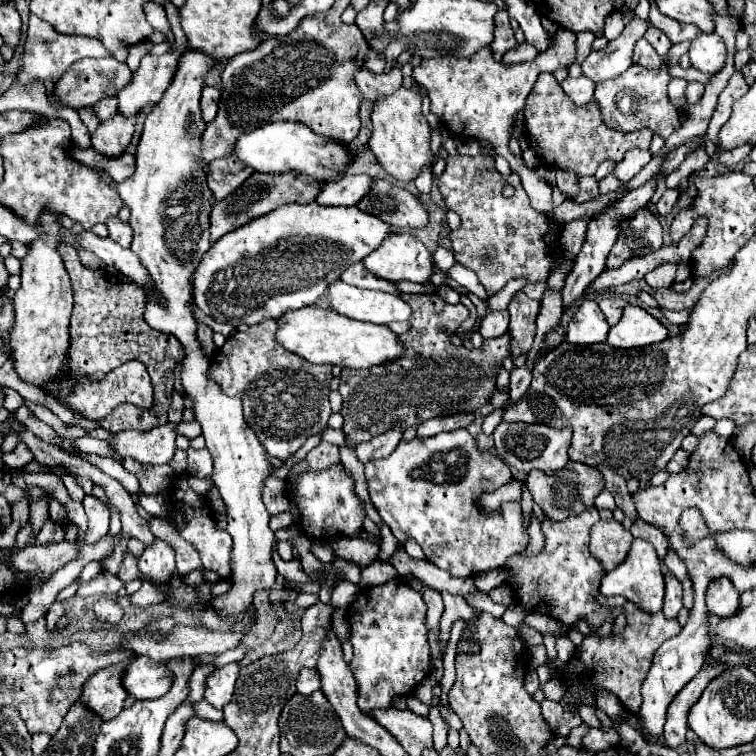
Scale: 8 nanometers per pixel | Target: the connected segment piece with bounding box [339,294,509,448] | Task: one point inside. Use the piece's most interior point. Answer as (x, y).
(436, 379)

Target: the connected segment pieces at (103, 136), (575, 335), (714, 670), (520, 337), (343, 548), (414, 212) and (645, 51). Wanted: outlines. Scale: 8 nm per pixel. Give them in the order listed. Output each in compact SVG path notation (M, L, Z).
M115 114L111 120L99 124L99 128L91 134L93 148L105 158L119 158L121 152L113 150L113 146L127 146L135 132L135 118L127 122L127 118L119 118Z
M585 300L583 304L579 304L567 326L567 340L571 344L597 344L605 342L607 334L609 324L597 302Z
M711 664L703 666L701 672L673 698L669 710L667 710L667 722L665 722L665 744L669 748L677 748L681 744L685 744L687 740L687 712L691 710L691 706L701 698L701 692L707 688L707 684L719 676L725 670L725 666L721 664Z
M517 292L509 302L509 336L511 336L511 358L517 358L521 354L527 354L533 346L533 338L537 332L537 312L539 302L527 298L523 292Z
M337 538L331 542L331 548L335 550L337 558L343 558L347 562L353 562L359 568L365 568L377 560L379 546L361 538Z
M375 180L367 198L359 202L363 212L377 216L379 220L395 228L425 228L429 224L429 210L419 196L389 184L387 180Z
M639 38L635 42L635 50L633 50L633 64L647 70L647 68L659 68L659 64L663 64L663 60L659 58L659 54L651 48L651 44L645 38Z

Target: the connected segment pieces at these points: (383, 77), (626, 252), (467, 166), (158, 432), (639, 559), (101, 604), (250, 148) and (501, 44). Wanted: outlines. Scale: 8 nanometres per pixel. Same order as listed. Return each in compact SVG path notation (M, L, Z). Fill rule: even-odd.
M397 64L389 74L373 74L373 72L369 72L367 68L357 70L355 82L357 82L359 90L363 92L363 98L373 102L373 100L377 100L379 96L393 94L395 90L401 88L401 82L403 82L401 64Z
M643 208L635 214L635 218L627 220L621 226L621 234L607 258L607 268L619 268L625 260L633 256L645 256L663 246L663 228L659 218Z
M485 154L449 156L445 172L439 176L437 184L447 208L461 216L461 226L449 236L455 260L479 276L479 282L489 296L501 292L513 278L527 278L531 284L547 280L557 256L557 246L545 242L545 236L549 234L549 218L531 208L517 172L503 176L497 172L495 160ZM507 184L515 188L513 198L501 196L501 190Z
M173 424L155 426L147 432L135 432L135 430L117 432L109 444L123 458L131 456L137 462L147 462L147 464L169 464L177 450Z
M647 542L647 546L633 546L631 554L627 554L625 562L615 568L615 572L609 572L601 580L601 592L605 596L623 596L637 604L643 612L659 612L663 606L663 574L661 574L661 562L655 554L655 548Z
M101 598L99 602L95 602L93 608L95 608L95 614L97 614L99 620L111 622L111 624L117 624L121 620L121 616L123 616L121 606L111 598Z
M269 122L253 132L243 134L235 146L233 154L257 172L287 172L295 170L301 174L309 174L317 180L335 180L339 174L351 164L347 146L335 142L331 138L317 136L303 124L295 122Z
M499 10L495 14L495 40L493 40L493 54L497 60L501 60L501 56L517 46L517 40L513 36L513 30L509 26L509 14L505 10Z

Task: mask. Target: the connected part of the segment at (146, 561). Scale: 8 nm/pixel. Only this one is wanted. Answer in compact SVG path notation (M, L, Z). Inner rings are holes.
M155 538L139 558L139 570L147 574L147 578L155 578L157 582L167 582L171 574L175 574L175 548L161 538Z

